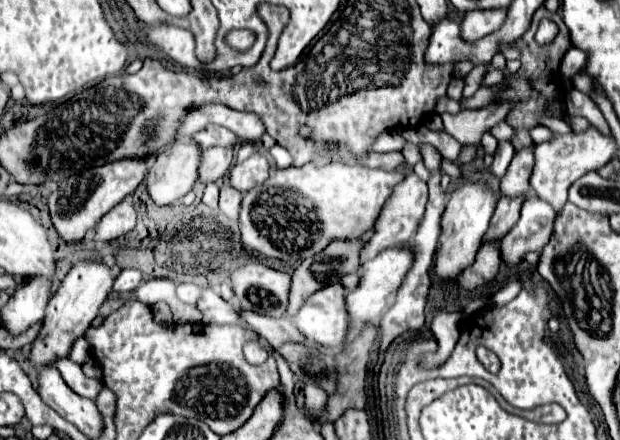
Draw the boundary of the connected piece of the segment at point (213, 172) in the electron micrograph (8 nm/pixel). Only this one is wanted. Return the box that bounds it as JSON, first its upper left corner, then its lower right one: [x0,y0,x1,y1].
[199,146,235,182]

